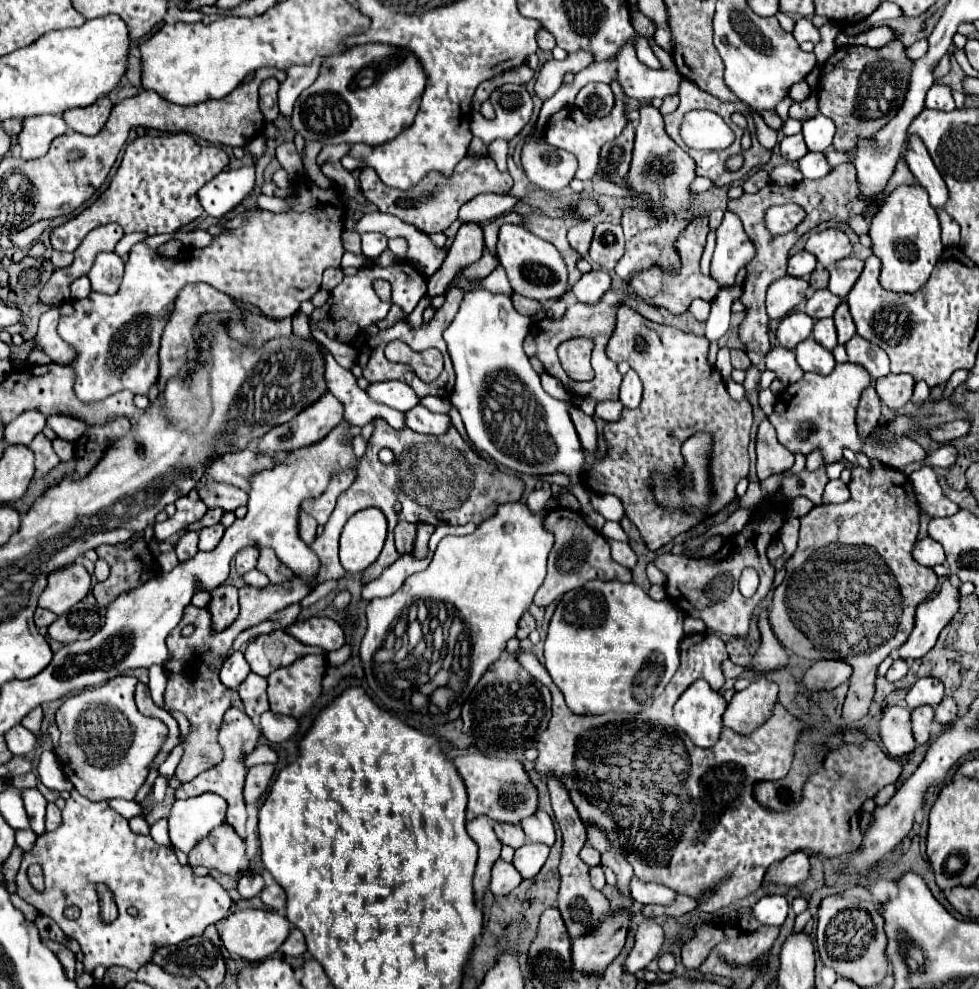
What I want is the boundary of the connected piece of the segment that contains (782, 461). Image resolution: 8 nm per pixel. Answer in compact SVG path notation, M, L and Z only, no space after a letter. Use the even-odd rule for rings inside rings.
M765 418L757 430L757 478L765 480L771 474L781 474L789 470L795 462L795 456L777 442L775 428Z

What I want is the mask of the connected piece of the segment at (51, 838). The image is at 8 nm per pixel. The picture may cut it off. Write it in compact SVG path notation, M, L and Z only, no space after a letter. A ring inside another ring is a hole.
M75 788L71 790L69 800L63 808L63 822L57 830L45 832L37 838L35 846L23 854L23 862L17 874L17 894L33 904L39 914L45 914L53 918L59 928L69 936L75 938L85 954L85 970L93 972L95 966L123 966L129 970L139 970L151 960L151 954L155 948L161 946L173 946L187 938L203 934L203 930L209 924L215 924L223 920L233 904L227 890L211 876L195 876L193 870L187 864L179 864L175 852L167 846L159 846L151 836L139 836L133 834L127 820L117 814L105 800L103 802L91 802L83 798ZM31 864L39 864L43 868L45 878L45 892L35 892L27 880L27 868ZM97 884L105 884L115 898L119 918L111 924L105 924L101 920L99 912L99 898L97 898ZM67 906L77 906L81 910L81 916L77 920L67 920L63 916L63 910ZM135 906L139 910L139 916L133 918L127 914L127 908Z

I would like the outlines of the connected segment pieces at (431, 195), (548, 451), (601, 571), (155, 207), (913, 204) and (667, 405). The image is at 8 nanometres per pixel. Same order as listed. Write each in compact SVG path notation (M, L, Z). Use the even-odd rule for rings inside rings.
M465 156L459 162L459 166L455 166L455 174L451 174L451 178L431 172L431 174L427 174L427 178L423 178L423 182L419 182L419 186L413 186L411 190L397 190L391 186L383 186L383 182L379 182L379 176L371 168L361 170L359 186L361 186L363 196L369 202L373 202L381 212L393 214L393 216L417 226L425 234L435 234L435 232L445 232L457 220L457 212L465 202L473 200L479 194L485 194L485 192L507 194L513 186L513 180L511 180L509 172L497 170L491 156L481 156L481 158Z
M475 280L475 286L465 290L459 312L443 332L443 340L447 342L447 350L457 374L457 384L451 394L451 402L461 412L467 436L479 450L483 450L497 464L513 472L519 474L563 472L571 476L573 484L579 484L579 476L585 470L585 458L579 436L575 434L575 426L569 418L567 404L551 398L541 388L539 374L533 370L527 354L523 352L523 340L529 332L531 318L519 314L513 308L511 296L493 294L481 288L479 282L481 280Z
M555 508L549 512L545 526L555 534L555 544L549 554L547 562L547 576L543 586L537 590L533 604L537 606L549 606L553 600L563 596L565 592L573 588L581 588L589 580L619 580L619 582L631 582L631 570L617 564L611 558L611 548L605 542L601 534L597 534L593 528L589 528L579 512L571 512L567 508Z
M165 134L165 136L137 136L125 150L123 162L113 176L109 188L79 216L51 230L49 242L53 250L73 252L85 234L97 226L117 222L125 234L147 232L165 234L177 232L181 226L193 222L203 214L197 192L203 184L215 178L229 164L229 156L217 146L201 146L193 136Z
M919 184L897 186L883 198L883 204L871 218L869 236L871 250L883 264L879 284L893 292L917 292L929 280L929 274L943 252L937 212L929 204L927 190Z
M621 306L617 312L617 328L607 344L607 356L613 362L627 362L643 380L643 400L639 408L629 409L624 407L623 414L615 422L607 422L603 428L605 438L605 456L589 466L583 472L583 488L591 494L613 494L617 496L627 512L627 518L639 528L641 538L645 546L655 552L669 544L675 536L689 532L705 518L717 514L723 510L733 498L735 498L735 486L741 478L749 472L749 430L751 430L751 404L749 400L733 400L727 390L721 374L715 370L715 366L709 362L709 340L705 336L695 336L683 330L677 330L673 326L661 326L655 324L641 314L633 312L629 306ZM707 432L713 438L713 448L709 454L709 474L711 474L711 492L713 502L709 502L707 510L695 510L695 508L663 508L657 506L653 496L653 474L659 472L663 478L671 478L675 474L681 474L685 468L685 460L681 456L681 446L687 438L693 434Z

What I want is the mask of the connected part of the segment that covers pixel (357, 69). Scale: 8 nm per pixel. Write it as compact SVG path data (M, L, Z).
M361 44L345 50L337 56L327 56L321 64L319 78L309 86L297 100L291 122L295 132L303 134L305 140L319 140L323 144L369 144L379 146L393 140L399 132L413 124L419 110L421 94L425 90L425 74L419 58L407 48L389 44Z

